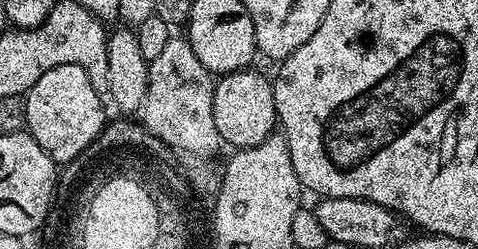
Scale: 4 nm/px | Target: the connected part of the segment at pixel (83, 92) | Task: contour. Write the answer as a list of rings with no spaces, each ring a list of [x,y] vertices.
[[[74,64],[47,70],[47,74],[43,74],[43,78],[39,78],[39,82],[35,82],[35,86],[31,86],[24,97],[27,106],[25,127],[29,135],[61,166],[69,164],[87,150],[107,123],[105,108],[101,105],[102,93],[95,90],[93,80],[85,73],[85,69]]]

